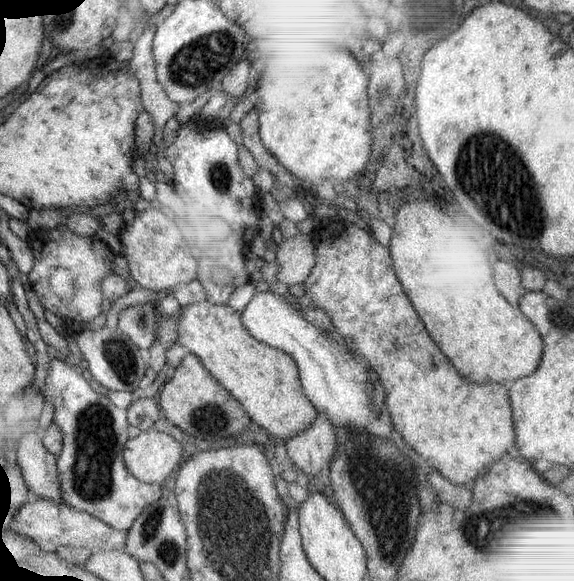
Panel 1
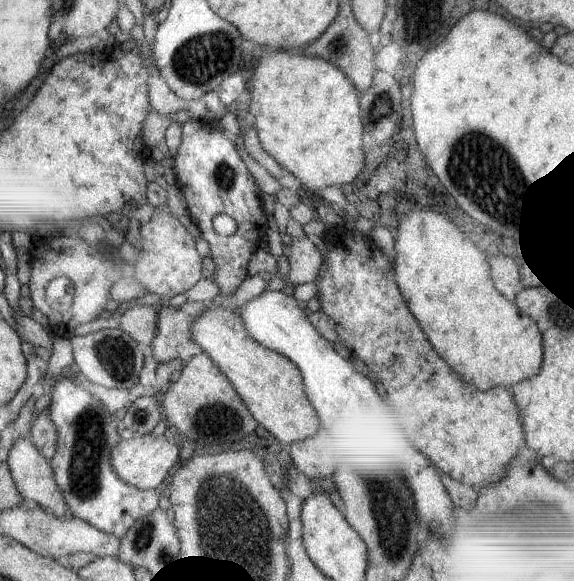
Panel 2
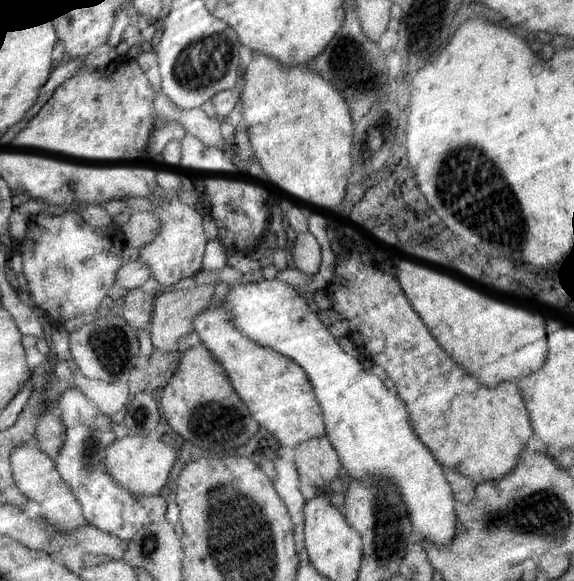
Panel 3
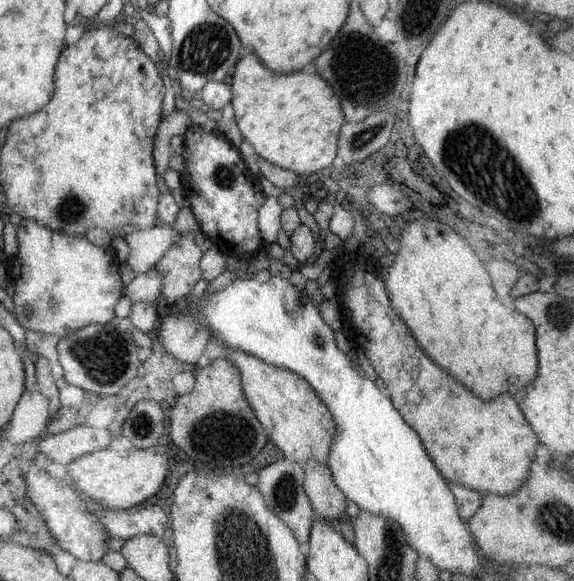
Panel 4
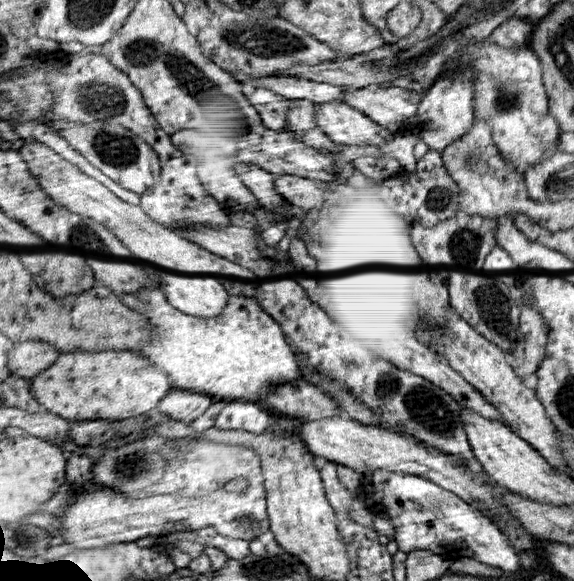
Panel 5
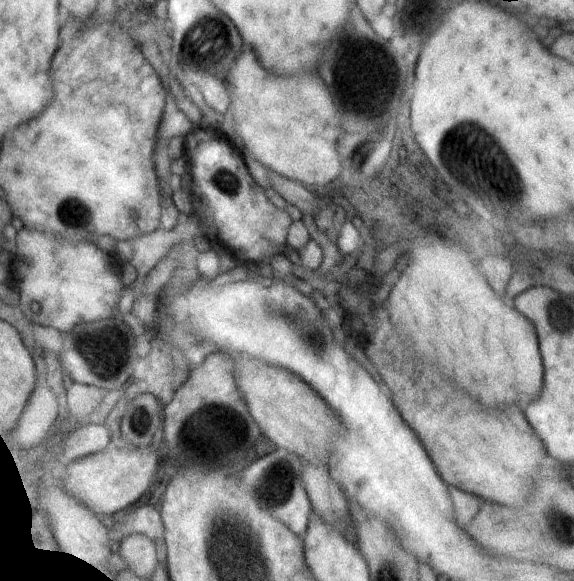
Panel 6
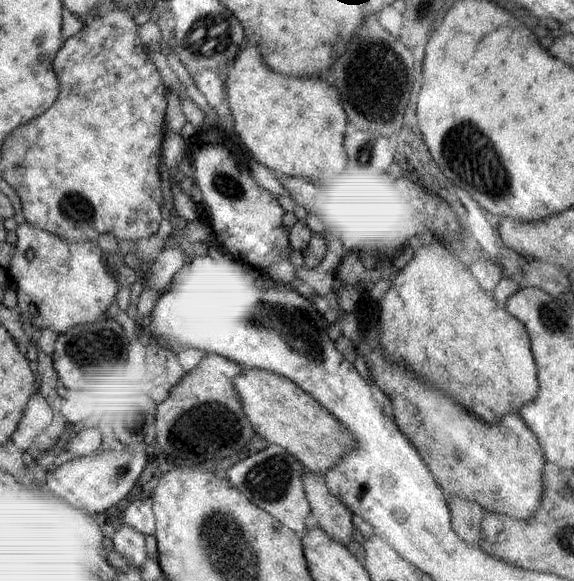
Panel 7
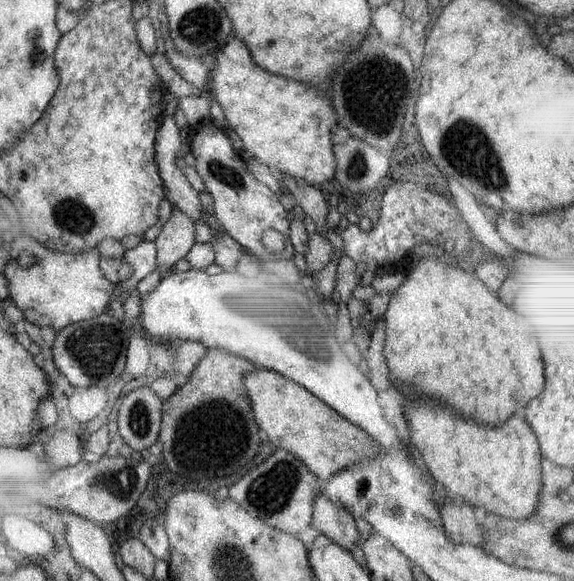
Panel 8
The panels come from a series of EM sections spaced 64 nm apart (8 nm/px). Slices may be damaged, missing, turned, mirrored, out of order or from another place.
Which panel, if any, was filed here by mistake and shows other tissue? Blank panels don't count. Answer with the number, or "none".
5

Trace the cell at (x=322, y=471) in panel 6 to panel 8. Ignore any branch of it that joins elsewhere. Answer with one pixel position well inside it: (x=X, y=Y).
(x=338, y=523)

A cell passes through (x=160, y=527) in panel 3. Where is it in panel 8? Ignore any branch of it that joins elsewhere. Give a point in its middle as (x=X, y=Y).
(x=136, y=553)

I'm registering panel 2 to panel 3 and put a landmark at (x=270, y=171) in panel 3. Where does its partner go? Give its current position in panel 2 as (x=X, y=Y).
(x=273, y=153)

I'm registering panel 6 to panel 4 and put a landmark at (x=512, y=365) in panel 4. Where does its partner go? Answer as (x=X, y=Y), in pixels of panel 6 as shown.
(x=517, y=370)

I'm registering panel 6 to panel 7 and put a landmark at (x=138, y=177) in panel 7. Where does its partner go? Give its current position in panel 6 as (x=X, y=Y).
(x=137, y=177)

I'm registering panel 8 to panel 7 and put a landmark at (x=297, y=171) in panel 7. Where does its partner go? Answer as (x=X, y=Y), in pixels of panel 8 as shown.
(x=292, y=169)

